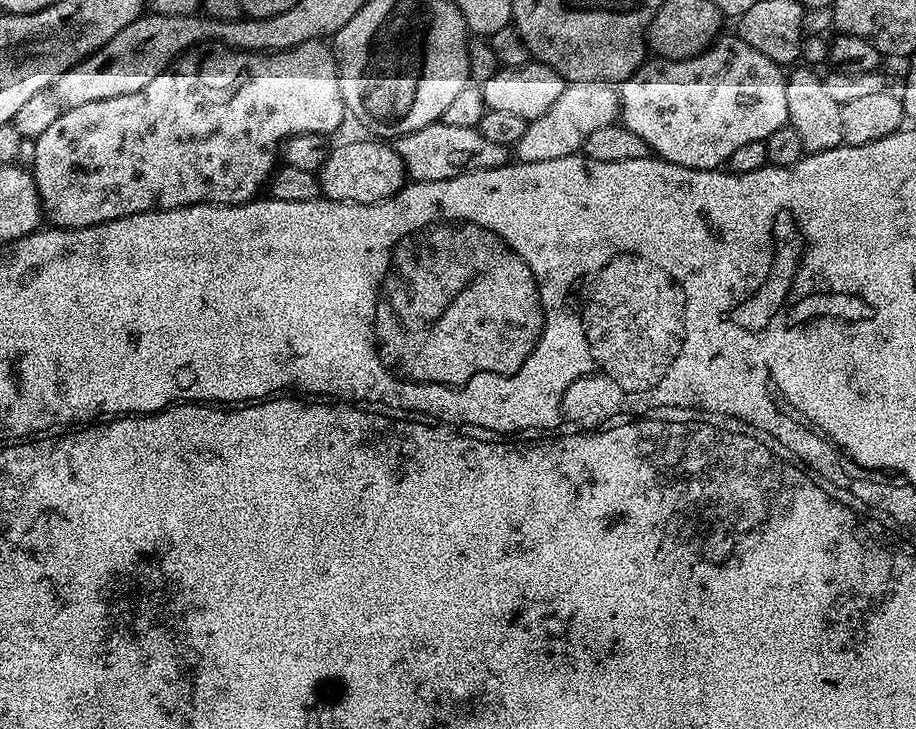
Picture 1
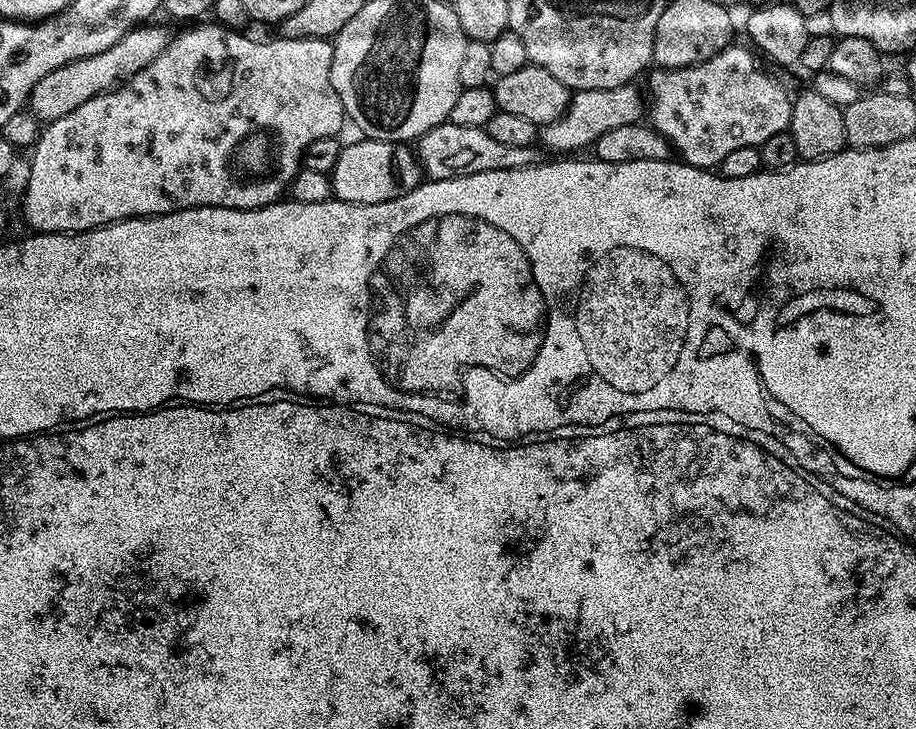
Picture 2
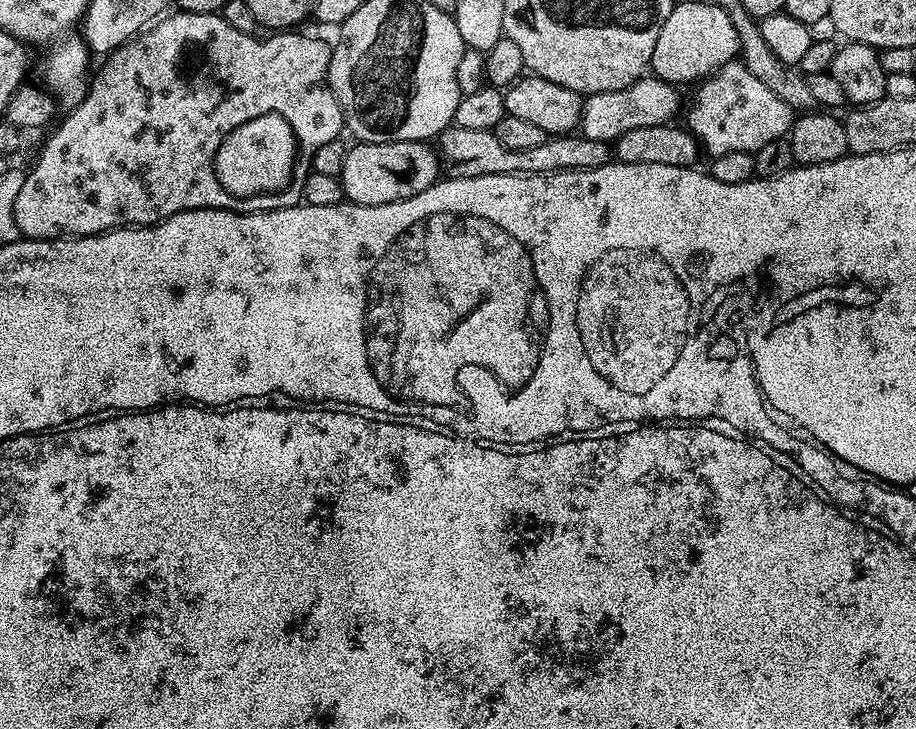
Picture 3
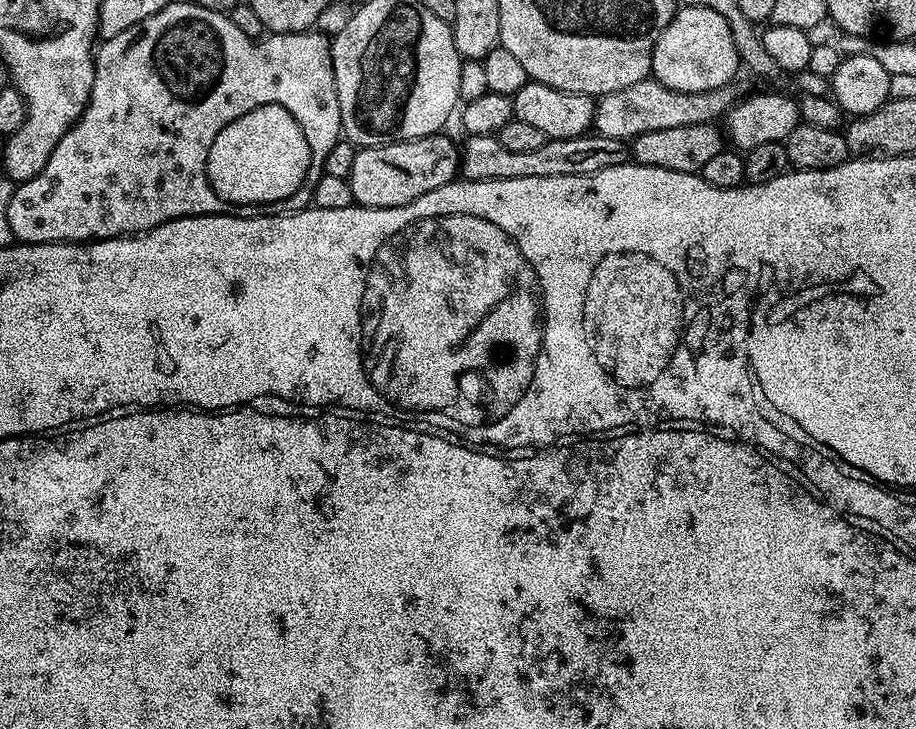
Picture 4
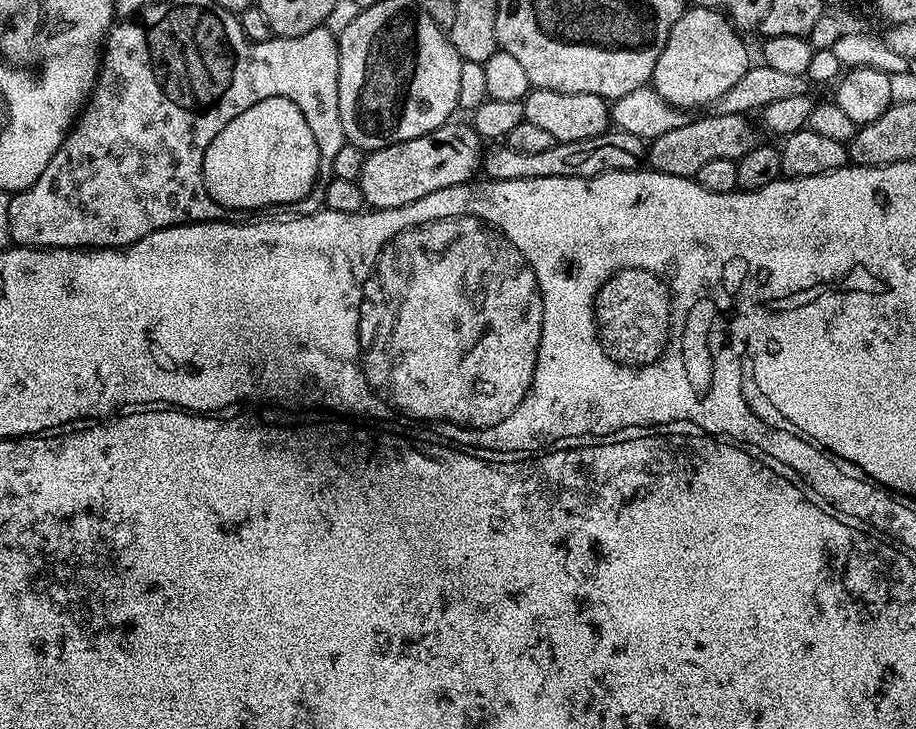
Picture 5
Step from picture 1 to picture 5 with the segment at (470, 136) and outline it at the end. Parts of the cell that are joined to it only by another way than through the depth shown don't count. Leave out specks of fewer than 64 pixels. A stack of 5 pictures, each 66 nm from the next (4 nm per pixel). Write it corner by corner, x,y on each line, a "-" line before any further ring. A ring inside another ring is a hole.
609,130
582,142
553,142
550,150
538,154
518,154
506,146
492,146
483,153
482,172
490,180
514,182
522,178
554,178
555,176
597,176
603,172
631,172
641,167
646,156
646,142
638,134

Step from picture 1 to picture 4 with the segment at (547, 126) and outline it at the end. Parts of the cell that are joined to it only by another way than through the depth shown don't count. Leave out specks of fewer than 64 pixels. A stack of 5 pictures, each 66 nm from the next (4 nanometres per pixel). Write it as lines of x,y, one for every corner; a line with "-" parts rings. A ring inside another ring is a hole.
646,79
642,82
634,82
634,86
626,86
626,90
618,90
614,94
606,94
596,100
596,118
594,128
597,133
606,138
618,138
628,142
642,134
650,134
650,130
670,130
674,126
694,126
695,124
710,124
727,117
732,105
738,99
732,84
723,84
721,88
715,88
709,92
679,92
662,86
657,80

